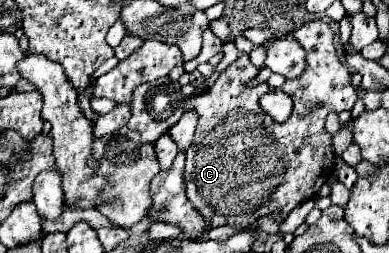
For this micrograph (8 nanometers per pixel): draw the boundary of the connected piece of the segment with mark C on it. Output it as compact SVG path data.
M311 20L295 30L293 36L307 52L307 70L297 80L287 80L281 88L293 98L293 112L287 122L277 124L261 110L259 98L271 92L267 84L247 92L247 69L252 69L247 53L242 53L225 74L219 74L209 90L185 100L185 110L195 110L199 116L195 142L185 154L187 198L205 218L211 216L213 228L223 224L245 228L271 212L287 216L299 202L317 196L321 186L333 176L335 154L331 134L325 130L325 118L329 112L353 108L357 100L357 92L351 86L353 74L341 64L333 46L333 30L327 22Z

